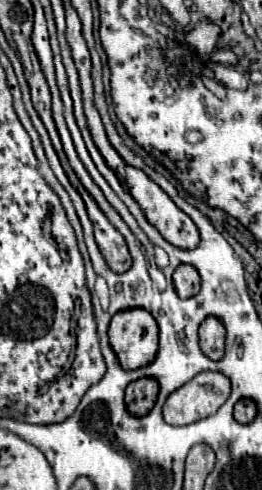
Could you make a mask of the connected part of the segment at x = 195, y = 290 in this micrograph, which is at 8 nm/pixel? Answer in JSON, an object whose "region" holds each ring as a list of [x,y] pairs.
{"region":[[[181,264],[181,266],[177,266],[177,270],[173,274],[173,284],[175,284],[179,298],[191,298],[191,296],[199,294],[201,278],[199,278],[199,272],[195,270],[195,266]]]}

